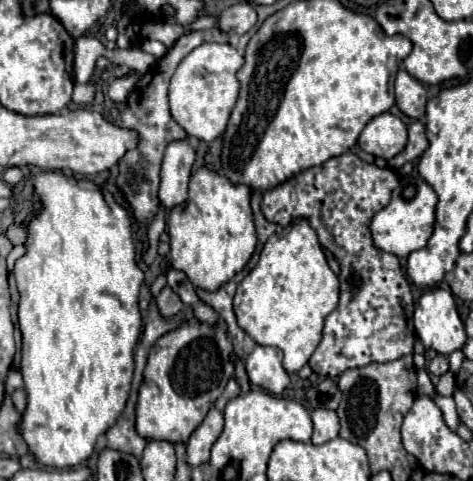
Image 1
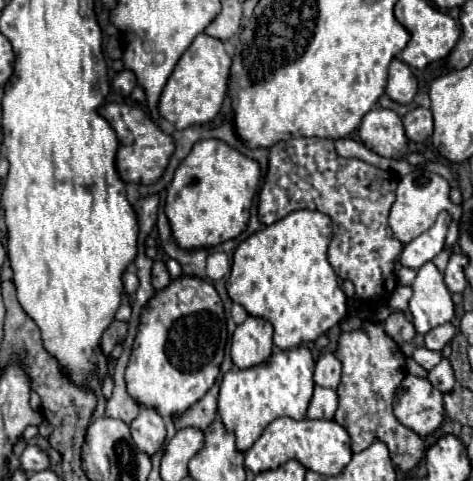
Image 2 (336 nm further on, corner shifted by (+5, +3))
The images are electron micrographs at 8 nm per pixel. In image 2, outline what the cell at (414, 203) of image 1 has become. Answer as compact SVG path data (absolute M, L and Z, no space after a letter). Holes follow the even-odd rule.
M427 169L413 171L413 173L401 177L397 193L395 193L397 199L395 199L395 203L391 207L391 213L389 213L389 225L391 225L391 229L395 233L395 237L403 245L407 245L409 241L413 241L421 233L425 233L435 223L435 219L437 219L437 215L441 211L451 209L449 191L451 191L451 185L447 183L447 179L443 179L441 175L431 173Z

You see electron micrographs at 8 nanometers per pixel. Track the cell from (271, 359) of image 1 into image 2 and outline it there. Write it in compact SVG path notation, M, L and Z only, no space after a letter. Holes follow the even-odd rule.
M247 317L231 337L231 357L239 369L249 369L273 353L273 325L261 317Z

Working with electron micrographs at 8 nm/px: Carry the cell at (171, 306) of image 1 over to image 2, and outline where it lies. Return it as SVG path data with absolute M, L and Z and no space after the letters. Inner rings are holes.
M155 261L153 263L153 281L151 281L153 287L157 291L161 291L161 289L165 289L169 285L169 281L171 281L171 277L169 277L169 271L167 271L165 263L163 261Z

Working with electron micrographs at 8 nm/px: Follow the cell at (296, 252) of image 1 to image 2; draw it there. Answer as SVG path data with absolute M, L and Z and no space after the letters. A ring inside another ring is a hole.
M301 209L285 215L273 225L259 229L247 237L233 253L233 269L227 281L227 293L235 303L243 305L249 315L265 317L273 325L273 341L279 349L295 349L297 345L315 341L319 335L327 333L333 325L347 317L347 297L339 287L337 273L327 261L327 247L331 239L331 219L321 211Z

